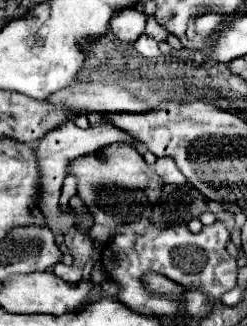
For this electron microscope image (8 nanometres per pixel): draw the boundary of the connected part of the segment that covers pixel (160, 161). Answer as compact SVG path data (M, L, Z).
M169 156L157 158L153 168L155 168L155 174L161 178L163 184L175 184L175 186L181 186L181 184L187 182L185 176L181 174L181 170L175 166L173 158L169 158Z

